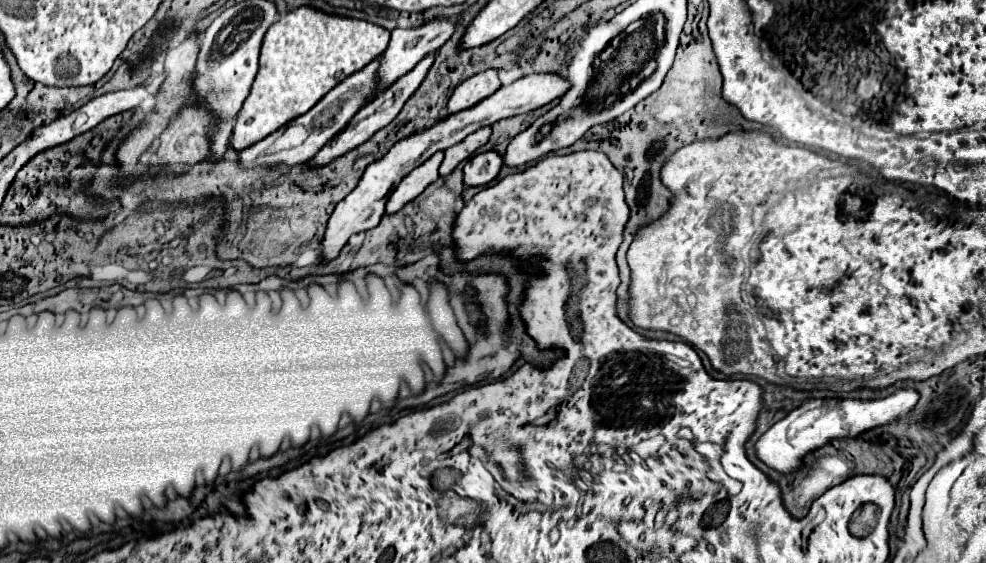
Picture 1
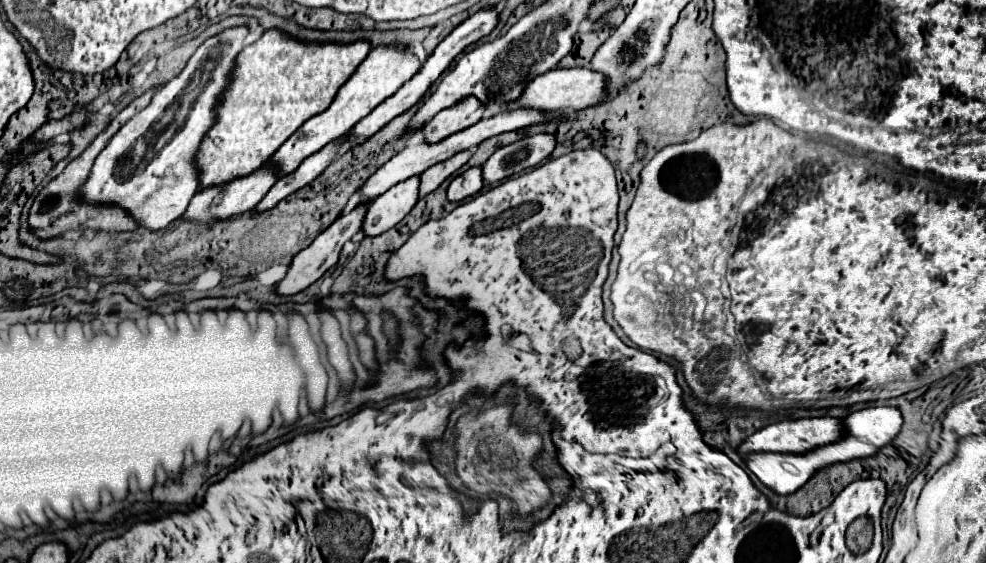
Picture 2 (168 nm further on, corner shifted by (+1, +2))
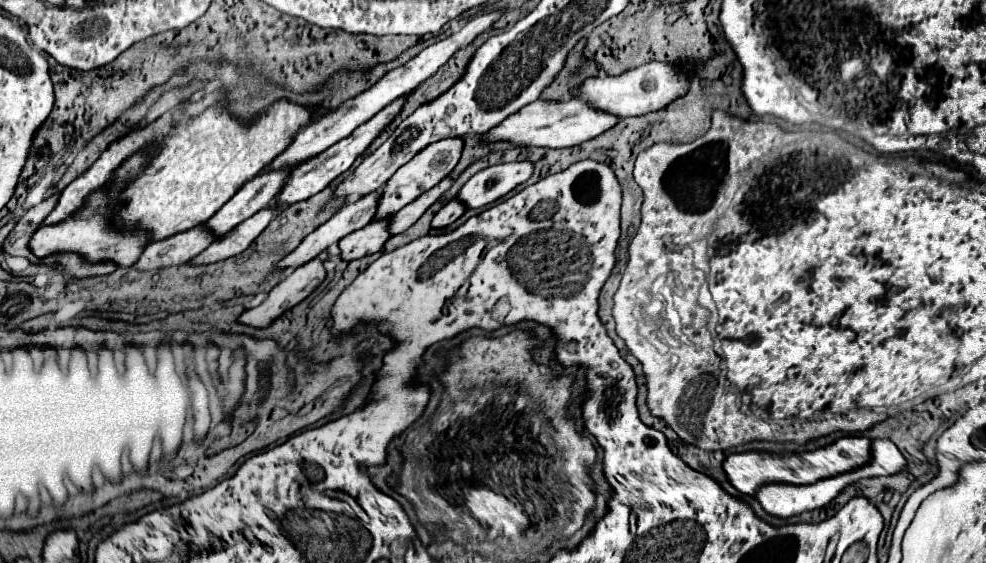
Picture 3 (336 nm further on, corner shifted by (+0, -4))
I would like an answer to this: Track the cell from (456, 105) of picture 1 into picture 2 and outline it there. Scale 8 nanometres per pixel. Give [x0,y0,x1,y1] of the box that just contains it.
[425,98,487,142]

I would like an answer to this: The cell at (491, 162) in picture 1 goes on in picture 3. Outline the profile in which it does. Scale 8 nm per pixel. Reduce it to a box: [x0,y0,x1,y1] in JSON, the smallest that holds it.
[432,198,464,230]

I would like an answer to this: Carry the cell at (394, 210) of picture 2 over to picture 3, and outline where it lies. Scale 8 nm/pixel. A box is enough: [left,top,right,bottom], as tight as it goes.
[338,220,390,262]

